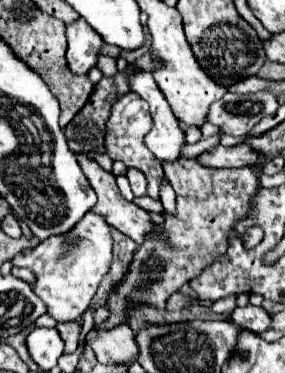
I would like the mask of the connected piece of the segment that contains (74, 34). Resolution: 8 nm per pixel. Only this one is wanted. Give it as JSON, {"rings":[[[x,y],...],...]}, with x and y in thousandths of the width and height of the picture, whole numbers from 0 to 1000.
{"rings":[[[270,51],[256,62],[235,62],[235,169],[263,201],[305,201],[312,185],[340,169],[347,147],[382,147],[396,158],[418,153],[418,131],[361,115],[347,94],[291,51]]]}

